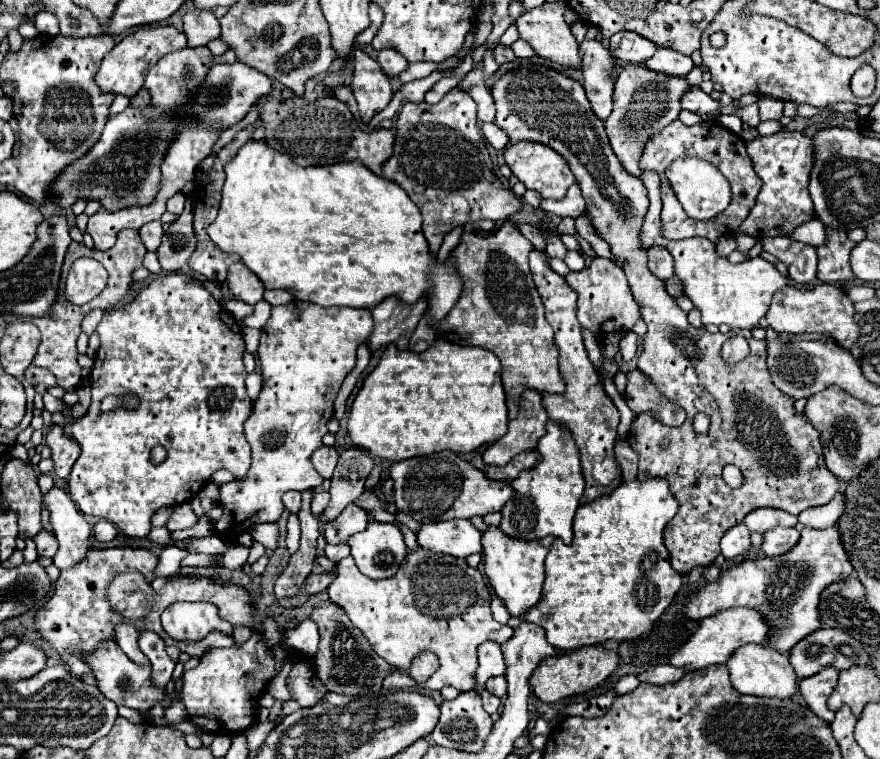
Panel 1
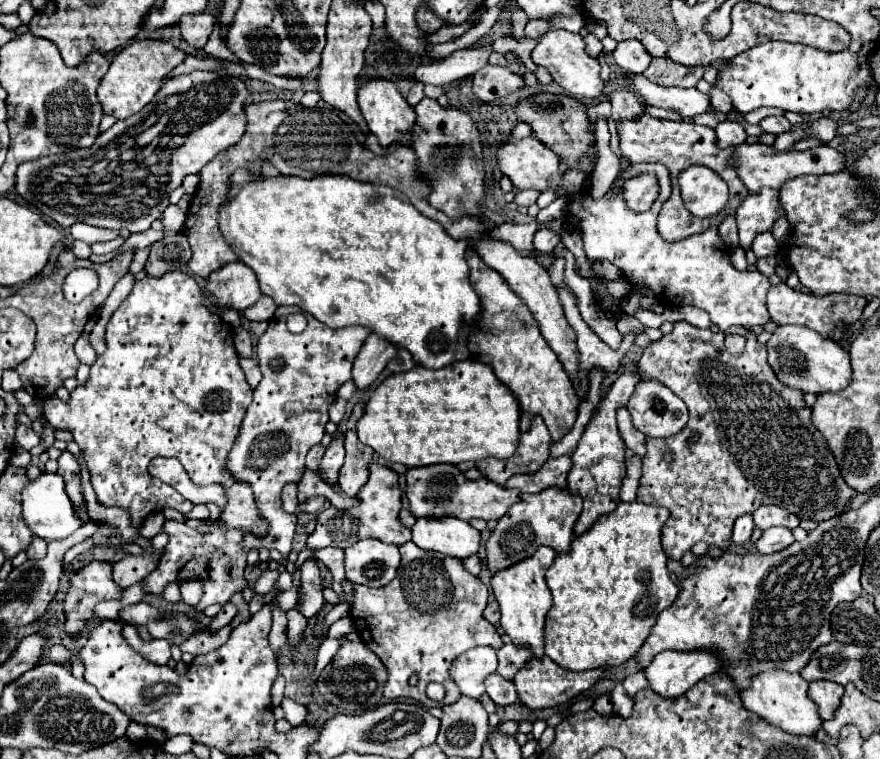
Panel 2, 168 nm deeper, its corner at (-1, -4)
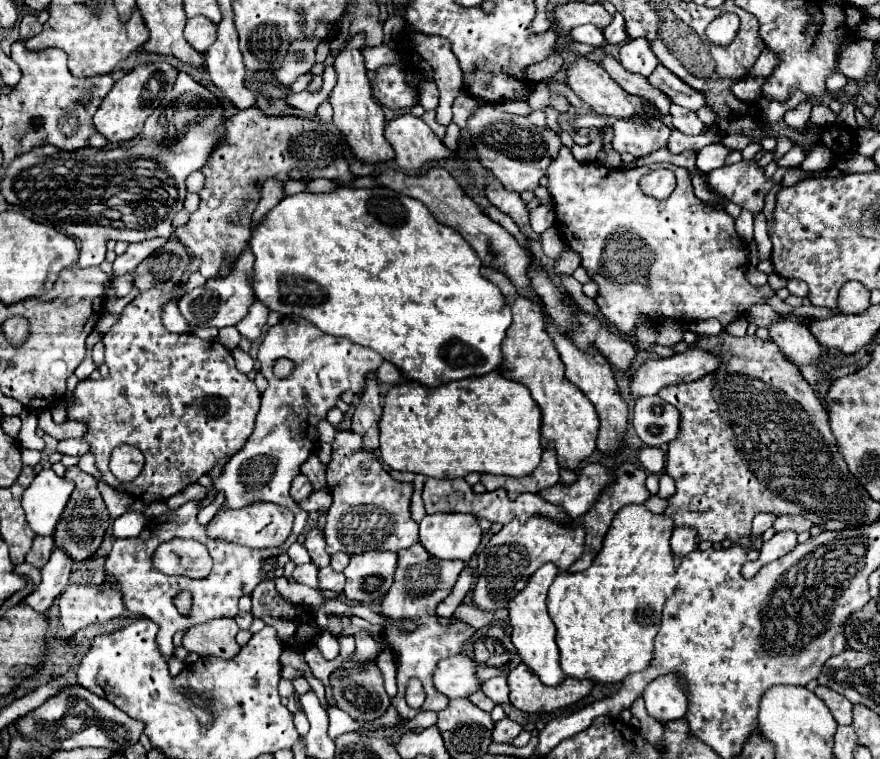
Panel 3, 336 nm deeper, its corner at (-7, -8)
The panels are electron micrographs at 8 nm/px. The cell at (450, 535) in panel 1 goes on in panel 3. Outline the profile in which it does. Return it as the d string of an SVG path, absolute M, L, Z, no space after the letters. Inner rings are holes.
M438 512L426 514L420 522L420 544L436 558L468 562L480 538L482 530L470 514Z

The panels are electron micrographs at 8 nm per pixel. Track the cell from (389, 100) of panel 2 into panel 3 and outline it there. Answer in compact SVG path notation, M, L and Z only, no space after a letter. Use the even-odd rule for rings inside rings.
M412 114L390 120L386 126L386 140L392 144L396 164L404 172L416 172L430 160L438 162L450 158L450 152L442 140L422 118L414 118Z

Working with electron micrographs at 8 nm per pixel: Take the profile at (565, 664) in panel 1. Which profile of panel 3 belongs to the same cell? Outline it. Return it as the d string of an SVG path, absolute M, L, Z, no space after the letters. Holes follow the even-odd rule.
M518 664L508 672L508 688L510 688L510 704L524 712L552 712L556 708L570 706L584 698L592 684L590 680L572 680L566 678L560 686L548 688L540 684L538 676L526 666Z

